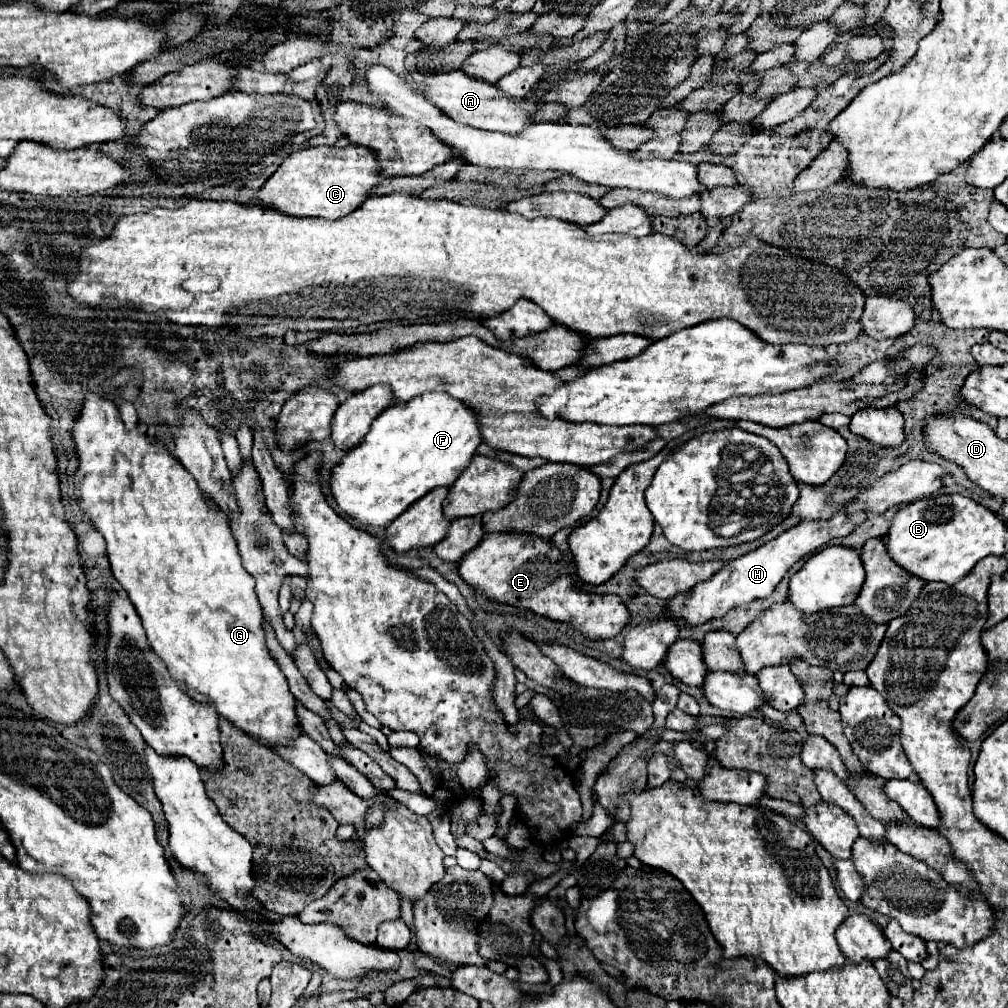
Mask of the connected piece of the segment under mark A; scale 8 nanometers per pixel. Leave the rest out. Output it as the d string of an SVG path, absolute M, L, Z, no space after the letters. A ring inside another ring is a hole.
M462 70L426 76L420 82L420 90L422 90L422 94L426 96L428 102L438 106L444 114L448 114L452 120L456 120L460 124L476 126L476 128L482 128L482 130L510 132L510 134L532 124L530 112L522 110L518 100L506 100L496 86L492 86L488 82L482 82L482 80L476 80L468 74L464 74Z

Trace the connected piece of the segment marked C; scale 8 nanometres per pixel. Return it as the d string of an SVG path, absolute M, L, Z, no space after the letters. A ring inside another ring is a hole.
M348 144L346 148L304 148L284 158L280 168L258 190L252 204L278 210L286 216L318 216L336 220L350 214L366 198L370 198L370 190L376 186L378 174L378 158L364 146Z

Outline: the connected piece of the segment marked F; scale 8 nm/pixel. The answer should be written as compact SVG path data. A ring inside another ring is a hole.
M428 392L412 398L410 402L394 404L386 408L378 418L374 418L364 440L358 446L350 448L344 458L332 468L328 480L330 492L350 518L356 518L362 524L370 526L388 526L426 492L440 486L450 486L468 468L480 442L480 424L470 408L462 406L460 400L454 400L446 392Z

